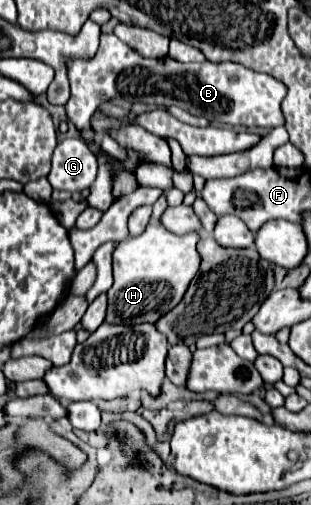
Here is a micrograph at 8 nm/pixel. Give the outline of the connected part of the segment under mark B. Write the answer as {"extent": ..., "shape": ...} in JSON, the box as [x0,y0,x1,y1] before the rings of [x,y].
{"extent":[65,35,285,143],"shape":[[[101,35],[99,51],[93,59],[69,59],[67,75],[71,81],[71,99],[65,105],[67,119],[79,129],[85,143],[93,143],[93,129],[89,119],[93,111],[107,101],[129,101],[145,105],[179,105],[193,115],[207,117],[209,121],[229,123],[235,127],[279,127],[285,123],[281,101],[285,85],[277,79],[247,71],[237,63],[179,63],[171,57],[145,59],[115,35]]]}

